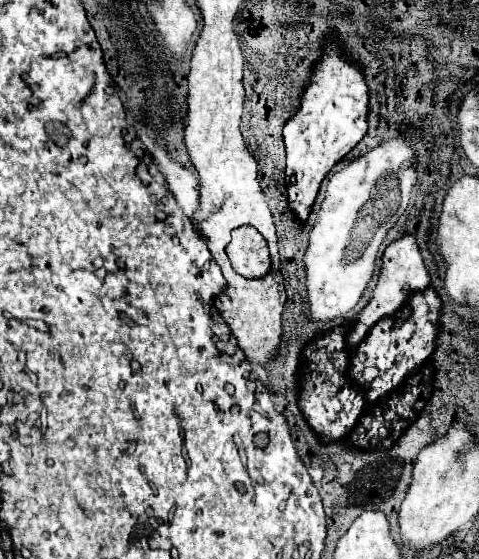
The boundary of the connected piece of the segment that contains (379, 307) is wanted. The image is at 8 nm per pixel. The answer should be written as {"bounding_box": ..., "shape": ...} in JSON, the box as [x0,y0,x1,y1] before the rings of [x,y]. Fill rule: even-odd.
{"bounding_box":[347,234,429,348],"shape":[[[403,234],[399,240],[395,240],[393,244],[389,244],[381,256],[381,270],[379,270],[379,280],[377,286],[369,298],[369,302],[365,304],[365,308],[357,314],[355,322],[351,324],[351,330],[347,334],[347,348],[357,346],[357,342],[361,342],[361,338],[365,338],[369,334],[369,330],[383,318],[387,316],[395,316],[399,310],[403,310],[409,302],[409,296],[413,292],[425,290],[429,286],[429,274],[427,268],[423,264],[423,258],[419,254],[419,248],[415,244],[415,238],[409,234]]]}

